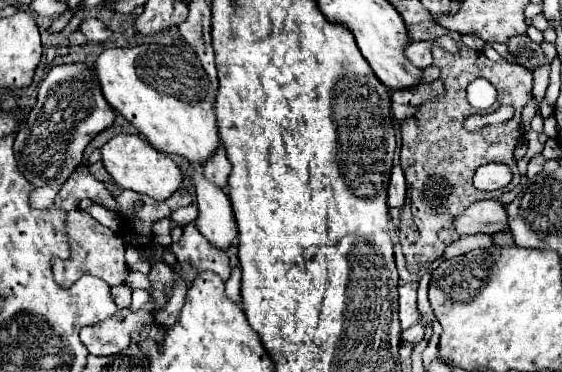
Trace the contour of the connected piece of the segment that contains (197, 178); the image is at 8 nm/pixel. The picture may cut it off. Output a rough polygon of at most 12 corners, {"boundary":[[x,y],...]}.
{"boundary":[[190,165],[200,215],[198,231],[228,251],[238,227],[228,195]]}

